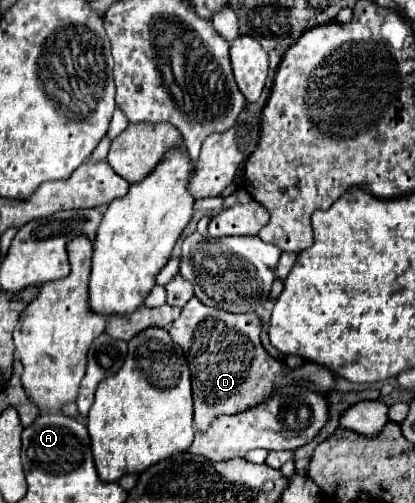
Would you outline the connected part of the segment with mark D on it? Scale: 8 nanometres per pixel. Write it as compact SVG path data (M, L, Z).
M192 298L168 332L188 360L194 394L194 424L200 432L210 428L220 416L238 414L268 402L274 394L272 386L276 384L290 386L294 382L310 382L326 392L332 392L336 386L332 372L322 364L306 360L296 370L290 370L280 360L272 358L260 342L262 320L254 312L230 314L218 308L208 308L198 298Z

